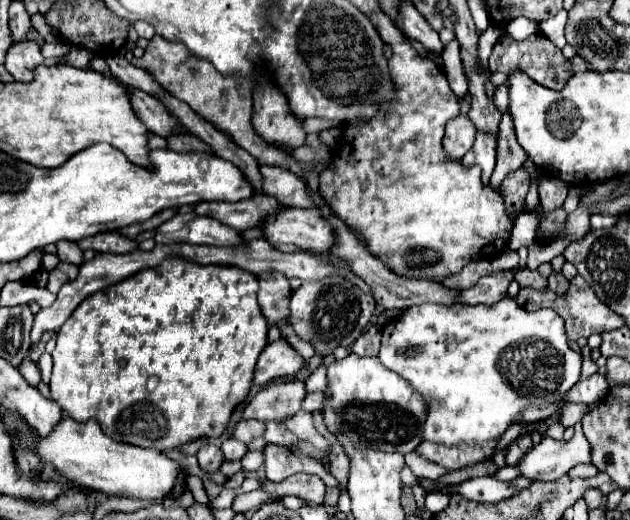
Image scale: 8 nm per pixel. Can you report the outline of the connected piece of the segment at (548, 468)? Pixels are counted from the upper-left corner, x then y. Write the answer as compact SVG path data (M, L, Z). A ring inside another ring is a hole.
M581 421L574 428L574 437L570 441L544 437L540 445L534 445L518 465L524 477L534 481L554 481L566 475L578 463L592 463L592 449L582 433Z

